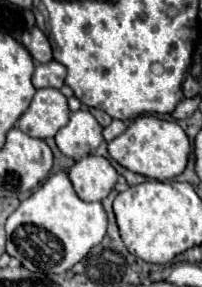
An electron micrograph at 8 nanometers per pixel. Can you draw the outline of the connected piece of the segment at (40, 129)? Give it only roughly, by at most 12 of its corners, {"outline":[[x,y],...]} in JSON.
{"outline":[[38,89],[18,129],[54,137],[70,119],[58,89]]}

